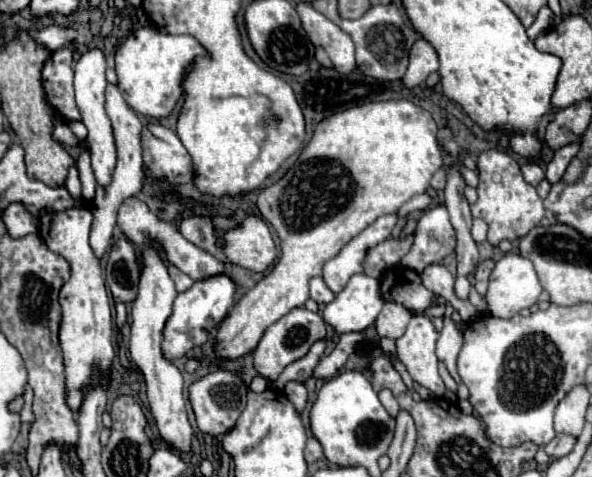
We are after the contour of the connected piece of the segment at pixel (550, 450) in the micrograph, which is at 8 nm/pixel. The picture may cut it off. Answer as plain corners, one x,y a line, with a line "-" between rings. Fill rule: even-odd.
558,434
550,444
544,446
544,452
546,452
550,458
562,458
562,456
566,456
568,452
572,452
574,444
576,444
574,438
570,438
570,436
566,436
566,434

